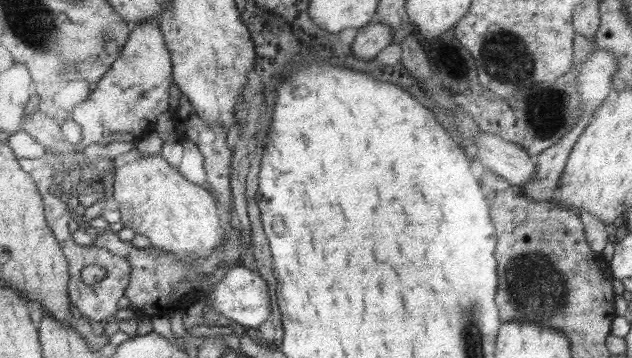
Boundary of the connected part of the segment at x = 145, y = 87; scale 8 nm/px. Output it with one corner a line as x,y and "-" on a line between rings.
157,19
131,25
130,37
123,42
119,57
98,81
88,99
79,103
72,119
81,129
79,149
89,143
105,145
111,141
137,141
154,127
156,117
167,111
172,66

